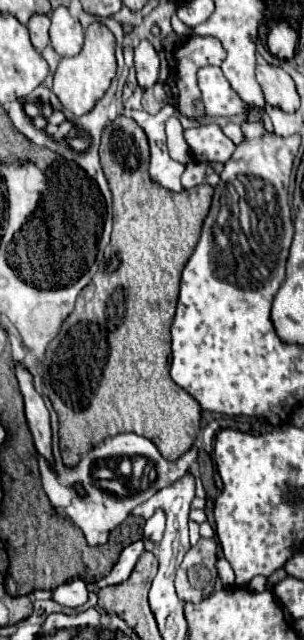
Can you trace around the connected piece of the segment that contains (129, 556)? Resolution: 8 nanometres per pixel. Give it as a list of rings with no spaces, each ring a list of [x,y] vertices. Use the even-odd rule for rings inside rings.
[[[133,542],[133,544],[129,544],[129,546],[121,552],[121,556],[119,556],[117,564],[113,566],[111,574],[107,576],[107,584],[109,584],[109,586],[115,586],[115,584],[125,582],[125,580],[129,578],[129,574],[133,572],[133,568],[135,568],[135,564],[137,564],[137,560],[139,560],[141,554],[143,554],[143,542]]]

